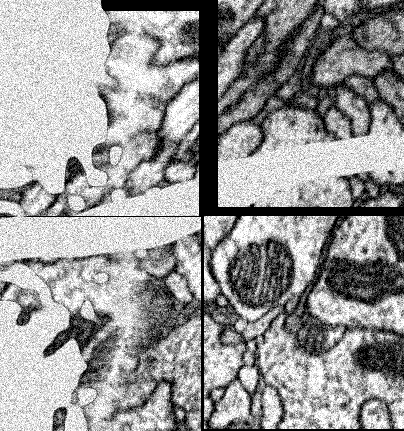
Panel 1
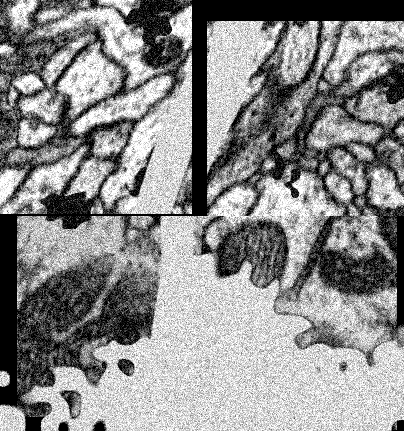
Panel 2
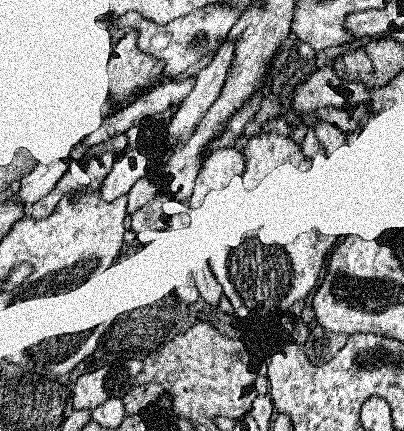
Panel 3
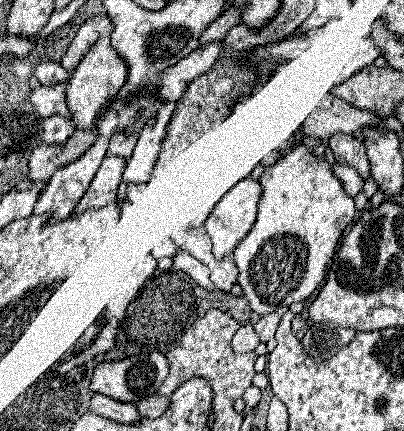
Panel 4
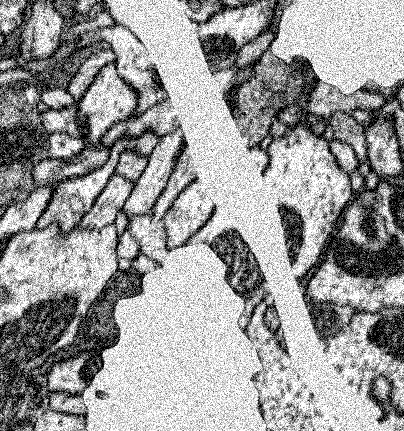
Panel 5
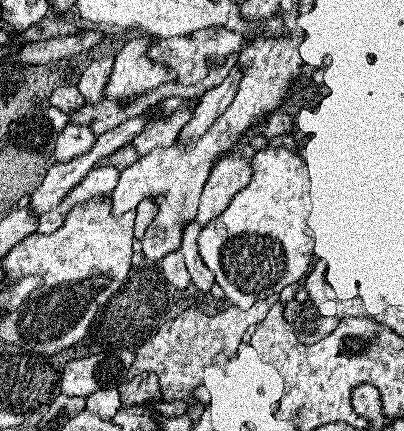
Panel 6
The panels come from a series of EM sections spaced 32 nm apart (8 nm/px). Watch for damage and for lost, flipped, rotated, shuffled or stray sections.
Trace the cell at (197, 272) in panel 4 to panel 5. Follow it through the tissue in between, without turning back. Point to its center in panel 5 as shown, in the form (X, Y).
(144, 266)

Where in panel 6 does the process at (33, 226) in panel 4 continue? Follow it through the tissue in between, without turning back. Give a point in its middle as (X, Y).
(81, 266)

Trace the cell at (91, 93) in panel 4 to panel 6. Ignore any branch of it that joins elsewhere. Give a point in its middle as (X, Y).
(134, 74)

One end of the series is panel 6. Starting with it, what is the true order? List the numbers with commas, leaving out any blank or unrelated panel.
6, 3, 1, 2, 5, 4

